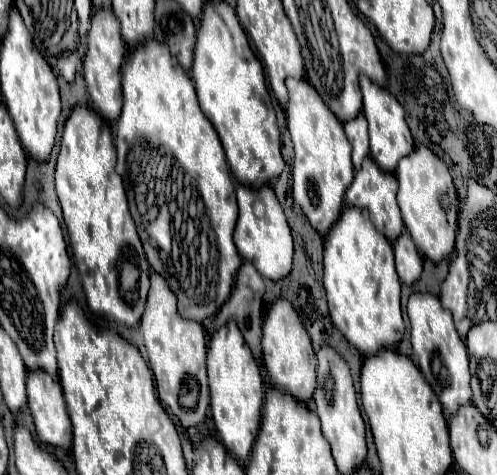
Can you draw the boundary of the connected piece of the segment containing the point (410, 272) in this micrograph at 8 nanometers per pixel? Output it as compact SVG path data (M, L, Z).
M403 231L395 241L393 241L393 251L395 251L395 265L399 279L407 285L415 283L421 275L421 255L409 235L409 231Z

